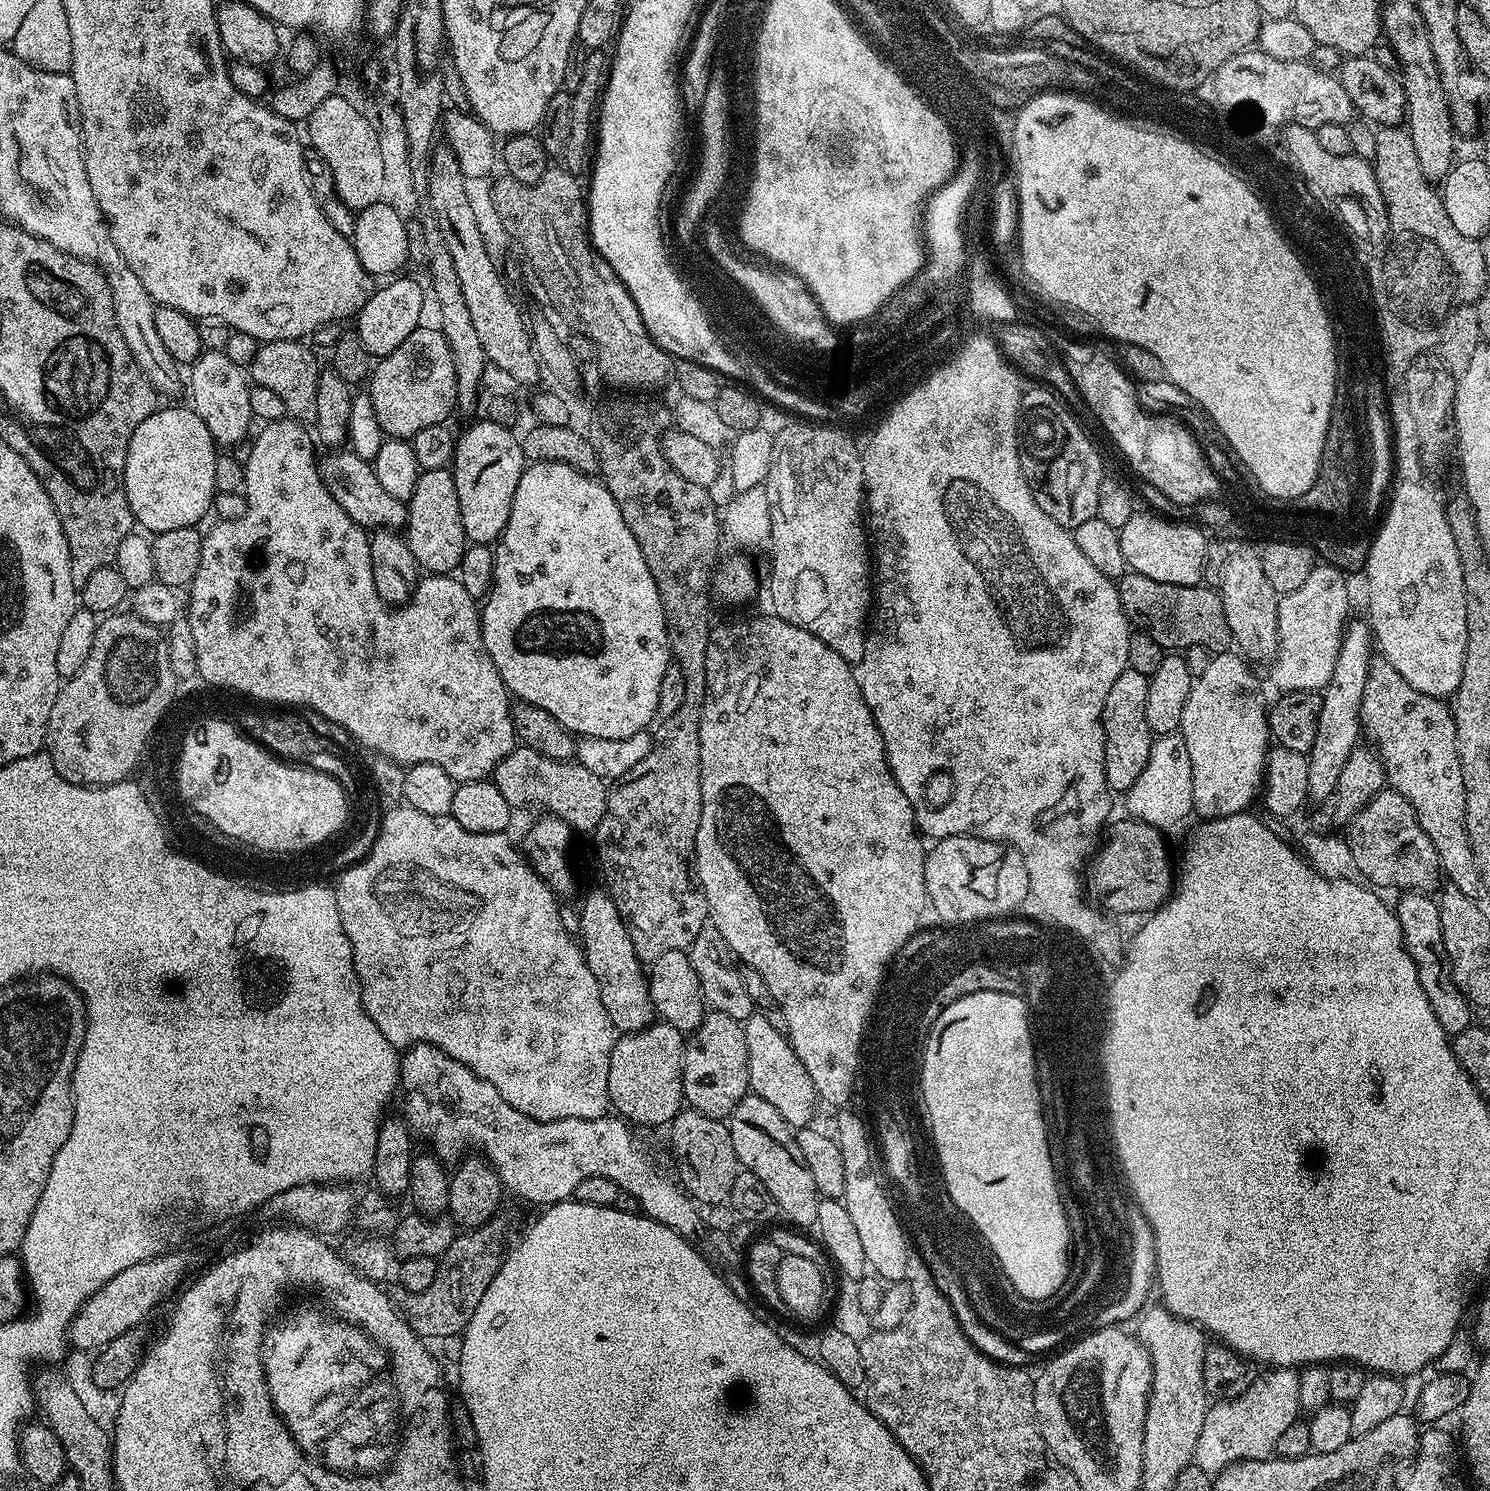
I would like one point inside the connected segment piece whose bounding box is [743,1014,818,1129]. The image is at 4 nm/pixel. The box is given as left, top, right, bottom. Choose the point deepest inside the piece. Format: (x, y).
(775, 1072)

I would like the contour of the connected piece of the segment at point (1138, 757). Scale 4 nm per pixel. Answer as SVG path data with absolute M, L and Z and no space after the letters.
M1125 668L1110 686L1104 707L1104 749L1106 758L1106 780L1109 789L1116 794L1126 794L1138 782L1138 774L1146 770L1146 762L1154 751L1154 737L1146 722L1146 702L1148 701L1148 677L1138 674L1138 670Z

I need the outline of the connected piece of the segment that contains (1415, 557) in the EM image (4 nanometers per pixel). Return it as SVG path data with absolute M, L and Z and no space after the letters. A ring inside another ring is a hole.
M1425 484L1396 486L1393 489L1392 500L1385 507L1378 531L1371 537L1363 575L1368 576L1366 619L1381 657L1390 662L1390 666L1416 690L1445 699L1455 695L1460 686L1462 663L1465 662L1465 580L1447 511L1432 490Z

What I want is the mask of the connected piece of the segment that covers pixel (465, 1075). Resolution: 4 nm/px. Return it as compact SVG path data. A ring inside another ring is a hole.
M413 1044L401 1055L398 1088L402 1096L404 1092L404 1120L417 1137L420 1135L422 1139L432 1143L431 1151L441 1161L456 1162L469 1150L479 1150L498 1174L505 1193L513 1192L532 1204L540 1204L539 1206L551 1206L569 1199L580 1183L597 1176L616 1184L619 1191L633 1195L640 1203L643 1215L682 1237L692 1238L700 1224L702 1228L702 1212L696 1201L671 1175L668 1177L666 1173L660 1172L659 1166L652 1161L651 1154L644 1149L643 1142L631 1132L633 1129L615 1115L535 1120L522 1114L522 1110L514 1110L514 1106L510 1106L510 1102L506 1102L506 1098L502 1098L502 1094L494 1090L490 1081L478 1078L474 1070L450 1058L450 1054L446 1054L441 1048L435 1048L433 1044Z

